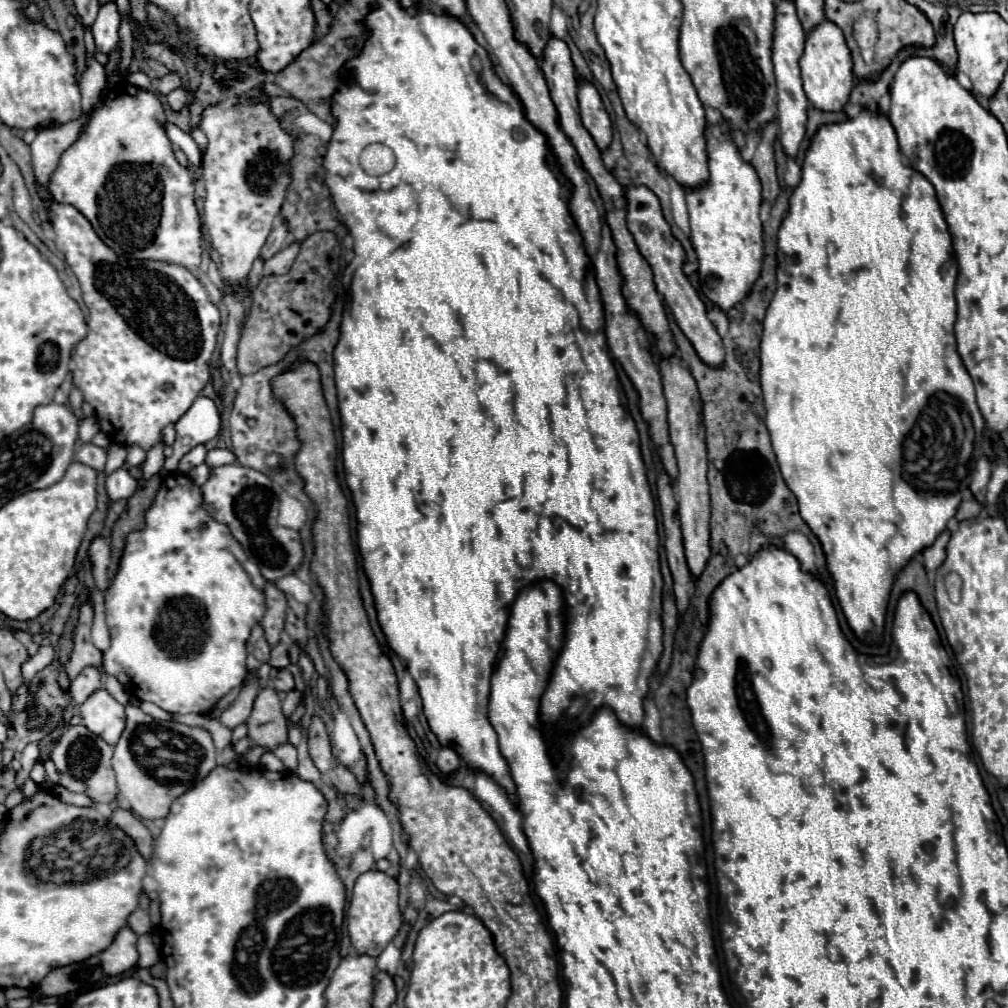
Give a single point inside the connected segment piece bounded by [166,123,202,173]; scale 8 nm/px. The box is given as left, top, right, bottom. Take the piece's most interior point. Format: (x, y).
(180, 139)

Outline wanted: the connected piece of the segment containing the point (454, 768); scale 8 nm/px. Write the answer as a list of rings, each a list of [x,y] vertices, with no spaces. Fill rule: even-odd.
[[[442,747],[440,753],[438,753],[438,759],[436,759],[436,765],[438,765],[438,769],[440,769],[444,775],[450,777],[450,775],[456,775],[456,773],[460,771],[462,761],[460,761],[460,757],[456,755],[454,749]]]

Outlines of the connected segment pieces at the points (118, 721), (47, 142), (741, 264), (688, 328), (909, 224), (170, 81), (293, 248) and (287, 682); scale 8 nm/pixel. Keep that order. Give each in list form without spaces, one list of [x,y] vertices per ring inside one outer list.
[[[96,689],[86,699],[80,705],[80,715],[92,733],[98,733],[110,745],[116,745],[122,735],[126,715],[124,707],[106,689]]]
[[[84,117],[78,119],[78,121],[70,121],[66,125],[54,127],[54,129],[40,131],[36,135],[30,149],[32,149],[34,175],[36,175],[36,181],[40,183],[40,187],[48,185],[52,173],[58,167],[58,161],[60,161],[62,153],[78,139],[82,121],[84,121]]]
[[[710,131],[708,137],[708,165],[710,165],[710,179],[708,185],[694,189],[686,193],[686,205],[690,213],[690,225],[692,225],[692,245],[698,257],[698,277],[700,277],[700,289],[712,303],[712,307],[728,313],[734,309],[752,289],[754,281],[760,275],[762,257],[764,257],[764,243],[762,243],[762,223],[760,223],[760,181],[752,165],[744,163],[740,153],[736,151],[736,145],[728,133],[724,133],[720,139],[712,139]]]
[[[644,185],[640,187],[628,187],[626,189],[626,221],[628,221],[628,229],[636,239],[636,245],[640,249],[640,253],[646,257],[646,261],[652,267],[654,273],[654,283],[658,293],[664,297],[666,305],[672,309],[674,319],[678,323],[678,327],[682,329],[682,333],[688,337],[688,341],[694,345],[698,357],[712,369],[718,369],[724,365],[726,353],[724,353],[724,345],[722,339],[716,331],[716,327],[710,323],[710,319],[706,317],[706,307],[700,301],[696,289],[690,285],[690,281],[686,279],[686,275],[682,273],[682,265],[684,265],[684,249],[682,245],[674,239],[674,235],[670,233],[670,225],[664,221],[662,217],[662,209],[660,209],[660,201],[658,197]]]
[[[868,109],[856,119],[836,125],[824,125],[812,139],[804,157],[802,181],[790,197],[790,211],[778,231],[778,287],[764,317],[760,341],[760,383],[766,407],[766,427],[772,437],[772,447],[780,473],[788,489],[798,499],[800,517],[818,537],[826,553],[826,567],[834,581],[834,591],[844,611],[844,617],[858,641],[880,639],[886,625],[886,607],[896,575],[918,553],[928,549],[946,529],[948,521],[958,513],[970,485],[970,477],[980,451],[984,419],[974,397],[974,383],[962,365],[956,351],[954,321],[956,321],[956,277],[958,263],[952,253],[952,239],[938,205],[934,187],[922,173],[904,165],[898,149],[892,123]]]
[[[168,73],[168,75],[164,75],[160,81],[158,81],[158,91],[162,93],[162,95],[168,95],[170,91],[174,91],[174,89],[178,89],[178,87],[182,87],[182,77],[178,75],[178,73]]]
[[[294,241],[290,243],[288,247],[284,247],[282,251],[278,251],[274,257],[266,259],[264,261],[264,273],[266,275],[282,275],[282,273],[288,273],[298,251],[300,251],[300,243],[302,241]]]
[[[280,669],[276,679],[272,681],[272,687],[276,691],[290,691],[290,689],[294,689],[294,677],[292,677],[290,669]]]

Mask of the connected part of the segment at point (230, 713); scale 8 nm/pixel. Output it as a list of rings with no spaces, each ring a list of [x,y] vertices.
[[[248,673],[244,679],[244,685],[236,697],[236,701],[222,711],[220,715],[220,723],[228,729],[234,729],[236,725],[244,723],[248,719],[248,715],[252,713],[254,707],[254,699],[260,691],[260,683],[258,683],[258,675],[256,673]]]

